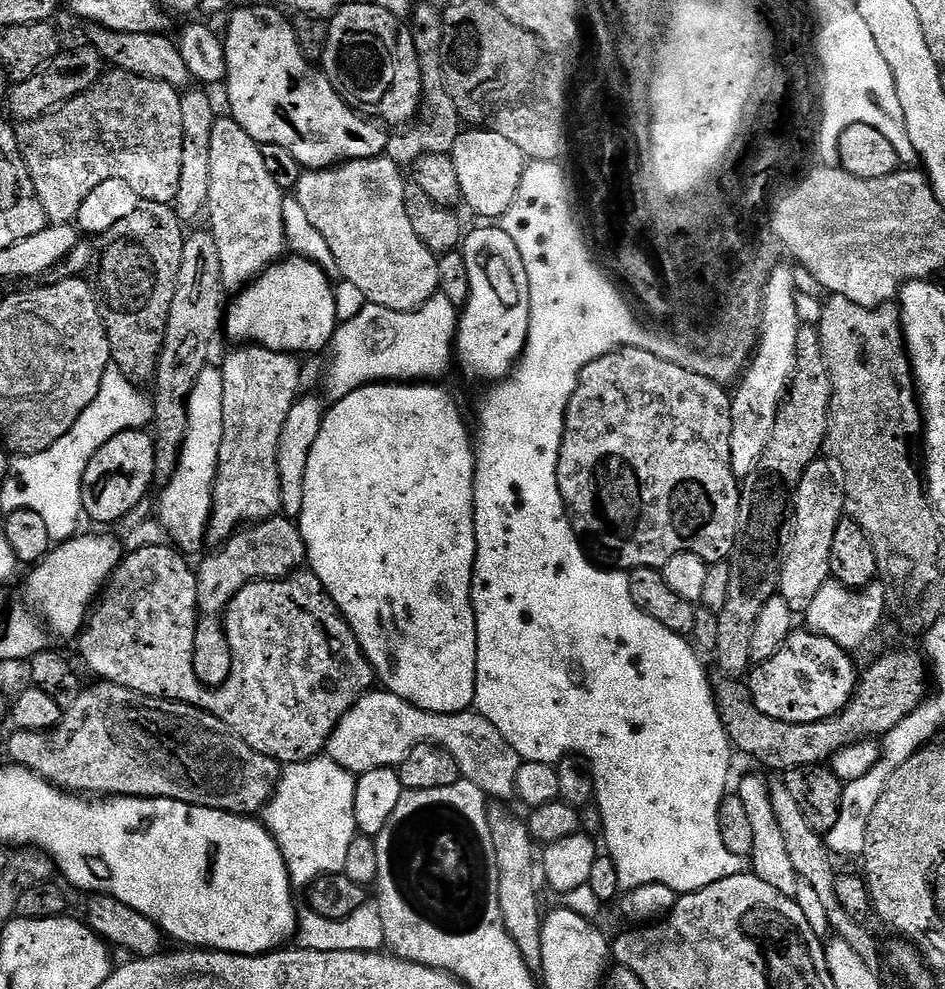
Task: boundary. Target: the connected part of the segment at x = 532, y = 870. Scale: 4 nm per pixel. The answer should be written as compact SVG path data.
M492 802L488 806L490 838L494 838L496 855L494 875L498 890L498 906L502 910L502 922L510 938L517 944L528 967L536 970L542 962L542 938L540 937L542 911L540 912L540 888L536 885L538 848L527 823L521 817L519 820L508 807L509 805L504 802Z

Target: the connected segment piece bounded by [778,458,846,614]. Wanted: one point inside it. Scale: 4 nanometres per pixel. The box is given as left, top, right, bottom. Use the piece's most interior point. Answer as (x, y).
(820, 505)

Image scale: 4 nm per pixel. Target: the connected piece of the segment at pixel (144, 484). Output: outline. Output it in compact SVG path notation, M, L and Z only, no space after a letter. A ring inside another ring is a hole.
M144 430L123 432L110 438L110 442L90 458L90 466L86 466L86 474L82 478L82 502L87 519L115 525L149 495L148 487L153 487L156 474L152 441L153 437Z

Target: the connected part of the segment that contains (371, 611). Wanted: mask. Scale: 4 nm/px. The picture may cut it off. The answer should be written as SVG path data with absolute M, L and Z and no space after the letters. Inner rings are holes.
M381 382L368 384L365 388L354 390L346 394L346 398L335 401L325 411L324 421L320 427L318 439L314 441L314 450L310 450L310 462L306 462L306 495L302 498L302 514L298 518L300 533L304 539L304 545L308 551L306 557L307 567L320 579L322 586L330 594L333 602L339 606L340 613L348 619L352 632L358 638L360 648L366 659L372 663L372 669L376 671L376 679L387 691L398 694L406 702L410 702L415 708L422 708L430 712L441 712L447 716L453 716L456 712L466 712L473 707L474 690L476 689L476 619L472 609L472 575L474 574L474 562L476 561L476 527L474 526L474 486L476 485L476 450L474 436L470 431L470 424L464 421L462 413L456 409L456 400L441 385L436 382Z

